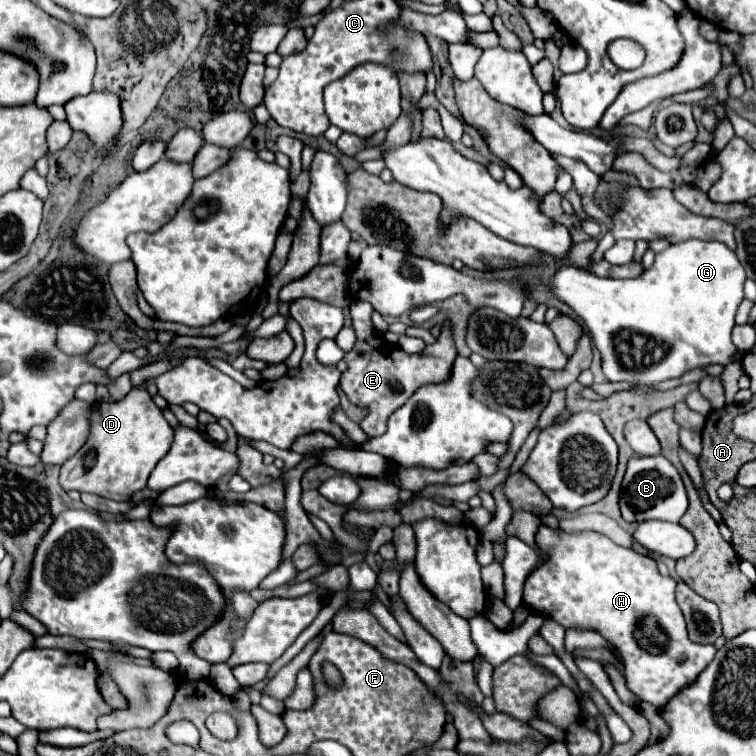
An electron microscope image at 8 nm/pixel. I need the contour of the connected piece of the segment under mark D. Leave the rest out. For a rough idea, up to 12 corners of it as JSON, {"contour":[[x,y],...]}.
{"contour":[[144,384],[90,414],[60,486],[110,500],[146,488],[174,430]]}

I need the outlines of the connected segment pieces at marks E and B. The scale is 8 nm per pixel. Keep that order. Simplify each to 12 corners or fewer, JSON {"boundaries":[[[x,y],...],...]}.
{"boundaries":[[[352,302],[356,346],[340,386],[382,436],[420,386],[450,378],[450,323],[420,354],[372,334],[370,302]],[[634,456],[622,482],[628,522],[678,522],[688,508],[678,470]]]}

